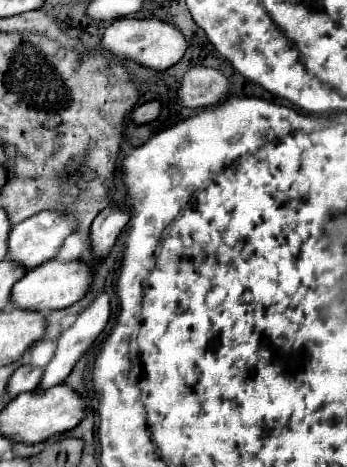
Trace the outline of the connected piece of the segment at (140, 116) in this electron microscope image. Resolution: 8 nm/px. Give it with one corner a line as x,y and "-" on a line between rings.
147,101
147,103
143,103
143,105
139,105
139,107
135,107
135,111
133,111
133,121
135,123
151,123
151,121
155,121
157,117
159,117
159,113
161,113
161,103
159,101

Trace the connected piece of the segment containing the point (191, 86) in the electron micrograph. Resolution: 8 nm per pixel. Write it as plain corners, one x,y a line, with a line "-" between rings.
191,67
179,89
179,103
185,107
213,107
229,97
227,77
211,67

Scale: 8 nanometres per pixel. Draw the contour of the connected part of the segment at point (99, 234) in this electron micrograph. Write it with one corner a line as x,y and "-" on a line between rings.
107,205
95,217
91,225
91,243
97,257
105,257
111,251
117,235
123,231
127,221
129,221
129,211
117,205

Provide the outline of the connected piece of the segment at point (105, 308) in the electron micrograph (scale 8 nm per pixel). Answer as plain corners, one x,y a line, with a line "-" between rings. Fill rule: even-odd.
101,293
69,327
61,333
57,341
57,351
49,365
45,367
41,387
49,389
53,385
59,385
67,379
67,375
73,371
75,363
83,357
83,353
95,343
99,333
105,329
111,315
109,297
107,293

